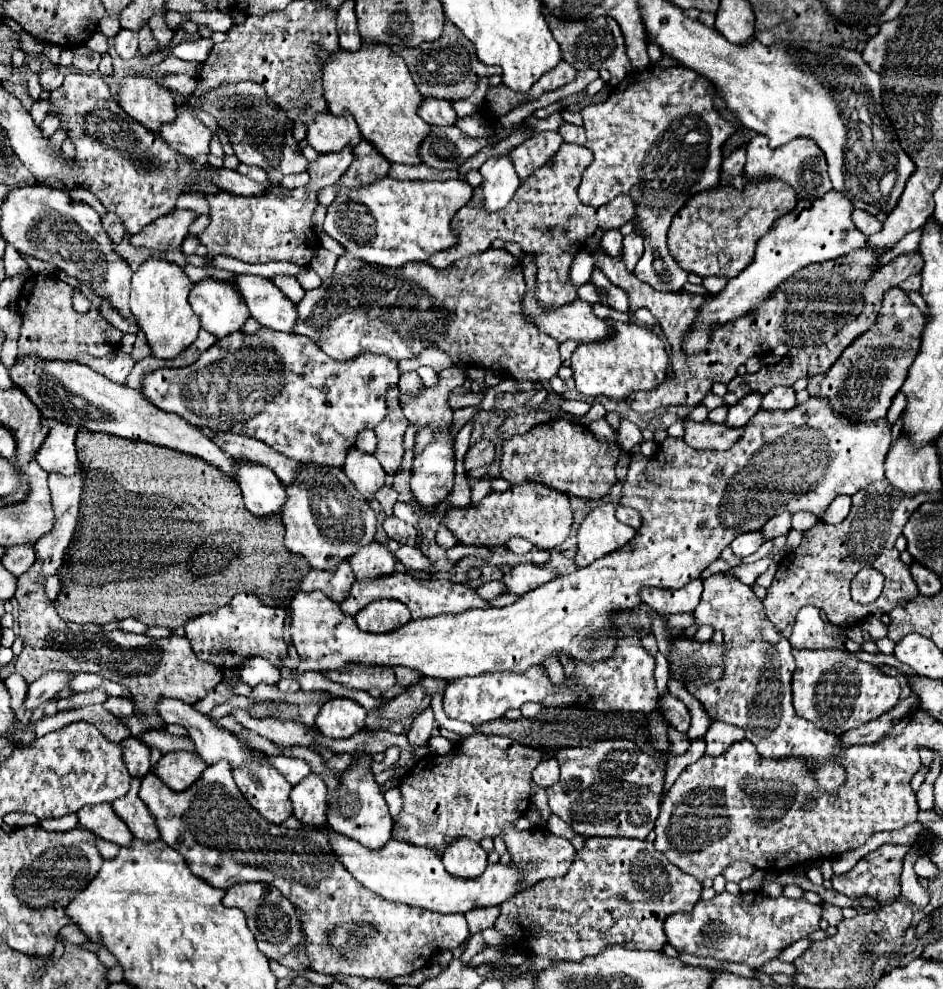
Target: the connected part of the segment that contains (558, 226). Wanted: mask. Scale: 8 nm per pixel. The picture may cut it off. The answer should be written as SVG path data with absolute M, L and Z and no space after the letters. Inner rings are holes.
M564 144L546 166L536 170L526 182L522 182L510 200L510 204L504 210L498 210L494 214L488 214L482 208L476 208L476 198L472 198L462 210L454 216L452 230L458 234L458 246L450 250L440 250L434 258L430 258L430 266L434 268L446 268L454 264L460 258L478 254L486 248L490 248L490 242L494 238L512 240L522 246L524 252L536 256L536 298L544 306L562 306L568 302L574 302L576 288L568 280L570 264L574 256L584 250L586 238L590 238L596 228L612 230L620 228L622 224L630 222L634 216L634 202L628 194L618 194L612 202L592 208L578 200L576 188L580 184L582 172L588 168L588 164L594 160L588 148L578 144Z

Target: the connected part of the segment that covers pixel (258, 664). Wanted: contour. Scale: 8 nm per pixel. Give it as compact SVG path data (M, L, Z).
M254 656L248 658L242 666L240 666L240 674L242 674L242 682L248 686L258 686L260 682L266 684L278 684L280 680L280 672L274 664L270 664L270 660Z

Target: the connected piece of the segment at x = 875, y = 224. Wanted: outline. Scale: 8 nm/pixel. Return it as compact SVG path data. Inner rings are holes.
M862 210L852 212L852 222L866 236L870 236L870 234L874 234L874 232L878 232L882 228L882 224L880 224L880 220L876 216L872 216L868 212L862 212Z

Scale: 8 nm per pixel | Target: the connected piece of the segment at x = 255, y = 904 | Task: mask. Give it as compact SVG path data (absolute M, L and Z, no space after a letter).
M238 882L238 884L230 886L230 890L226 890L222 904L230 906L230 908L240 908L246 914L248 928L252 930L252 934L258 942L258 948L264 952L264 956L268 960L282 960L300 942L300 926L298 926L298 916L294 912L292 902L288 898L284 898L270 884Z

